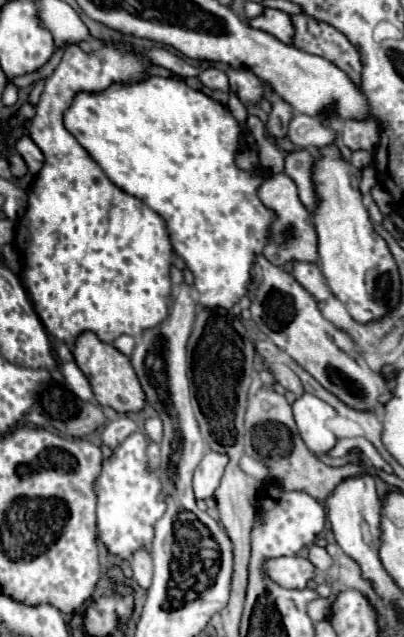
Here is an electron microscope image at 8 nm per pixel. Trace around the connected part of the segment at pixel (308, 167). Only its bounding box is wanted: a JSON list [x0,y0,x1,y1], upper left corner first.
[285,149,319,215]

